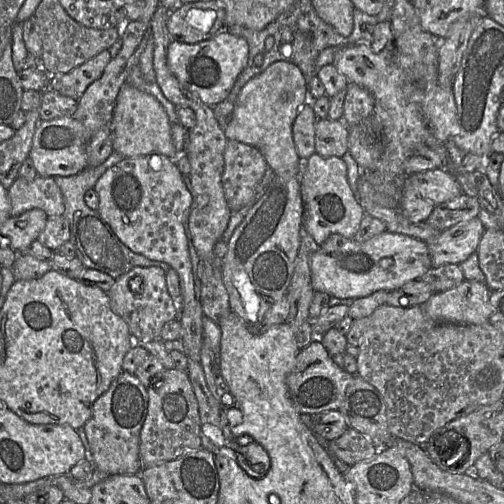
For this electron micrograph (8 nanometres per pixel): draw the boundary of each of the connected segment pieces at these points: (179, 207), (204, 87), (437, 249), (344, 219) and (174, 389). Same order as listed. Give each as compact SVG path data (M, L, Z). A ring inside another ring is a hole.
M159 153L123 158L109 168L93 187L99 198L97 212L108 223L112 231L134 253L150 260L161 261L175 269L180 280L181 305L195 301L192 265L188 250L188 239L184 229L184 215L192 202L177 164Z
M225 29L195 44L171 41L167 52L168 66L180 83L211 107L229 95L238 75L246 67L248 57L249 45L246 39Z
M479 216L460 222L440 234L428 243L432 267L447 264L461 264L476 252L485 232Z
M317 153L303 160L304 165L299 177L303 201L303 226L318 246L332 234L352 238L360 226L364 209L350 188L346 163L340 157L322 157Z
M166 369L162 379L148 391L148 412L140 431L139 457L143 467L175 460L201 448L198 402L187 371Z

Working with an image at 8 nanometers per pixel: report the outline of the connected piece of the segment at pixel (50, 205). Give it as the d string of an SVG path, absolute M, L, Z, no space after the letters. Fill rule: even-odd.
M37 176L34 180L17 177L8 190L11 216L39 208L48 217L61 216L65 204L60 188L53 177Z

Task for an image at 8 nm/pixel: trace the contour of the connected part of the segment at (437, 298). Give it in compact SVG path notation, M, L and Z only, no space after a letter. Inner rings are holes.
M465 279L452 289L434 293L420 307L434 321L483 324L490 321L492 292L486 283Z

